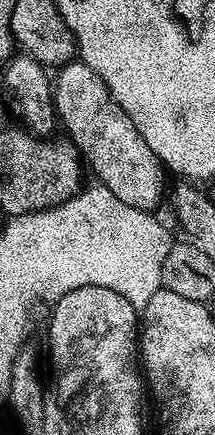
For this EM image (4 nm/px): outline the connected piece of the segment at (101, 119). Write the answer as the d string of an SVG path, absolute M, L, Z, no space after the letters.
M82 59L68 61L56 73L59 74L53 77L53 100L58 124L67 128L66 136L78 149L86 168L95 172L94 180L113 191L121 203L129 203L129 207L158 210L159 200L165 197L165 167L149 151L149 143L141 139L141 131L133 127L133 119L121 111L101 75Z

